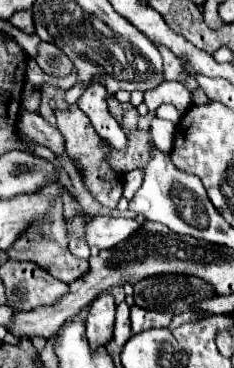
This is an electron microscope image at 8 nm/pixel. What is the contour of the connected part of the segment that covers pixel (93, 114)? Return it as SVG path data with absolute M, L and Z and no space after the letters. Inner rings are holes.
M92 84L78 100L78 108L90 118L94 130L102 140L106 140L112 148L124 150L128 146L126 134L122 132L120 124L112 118L108 110L108 90L100 84Z

